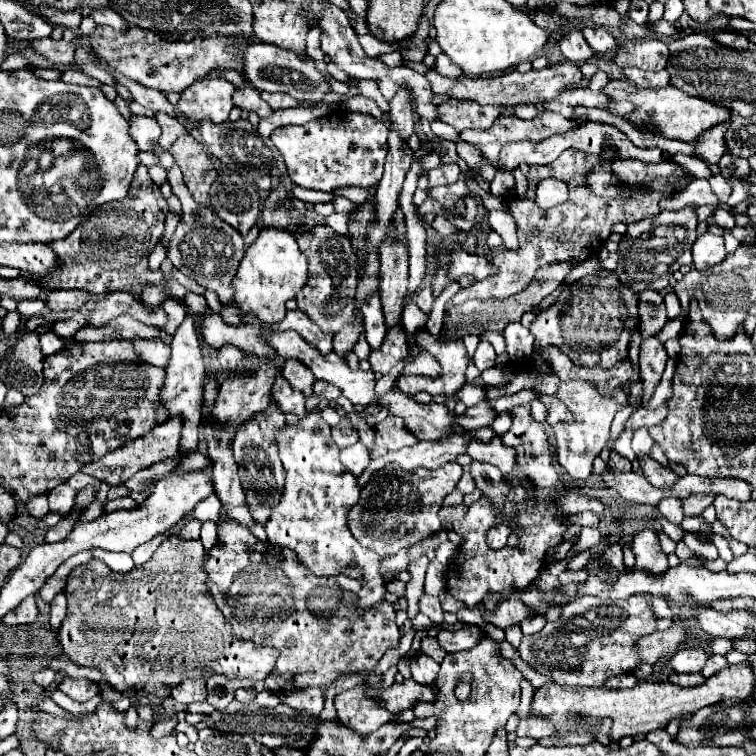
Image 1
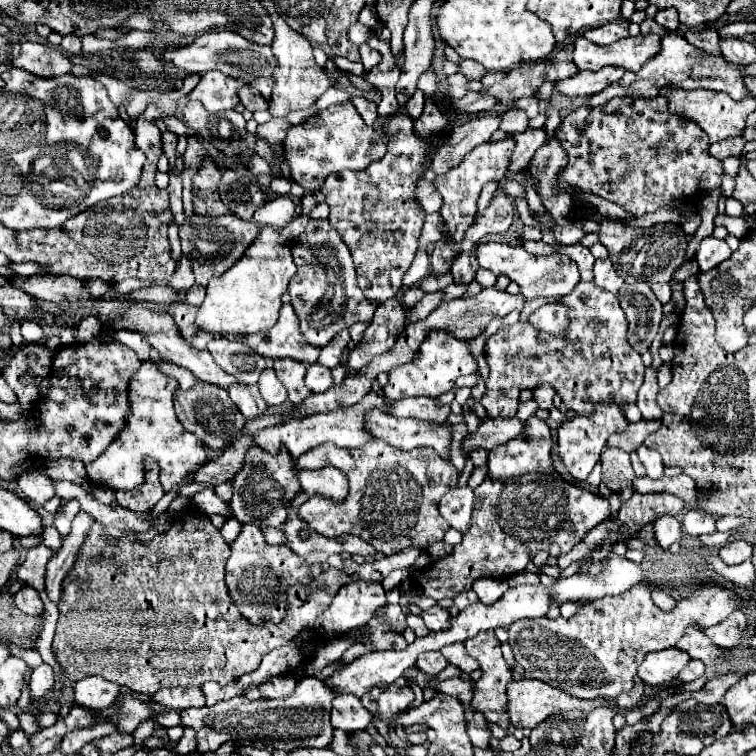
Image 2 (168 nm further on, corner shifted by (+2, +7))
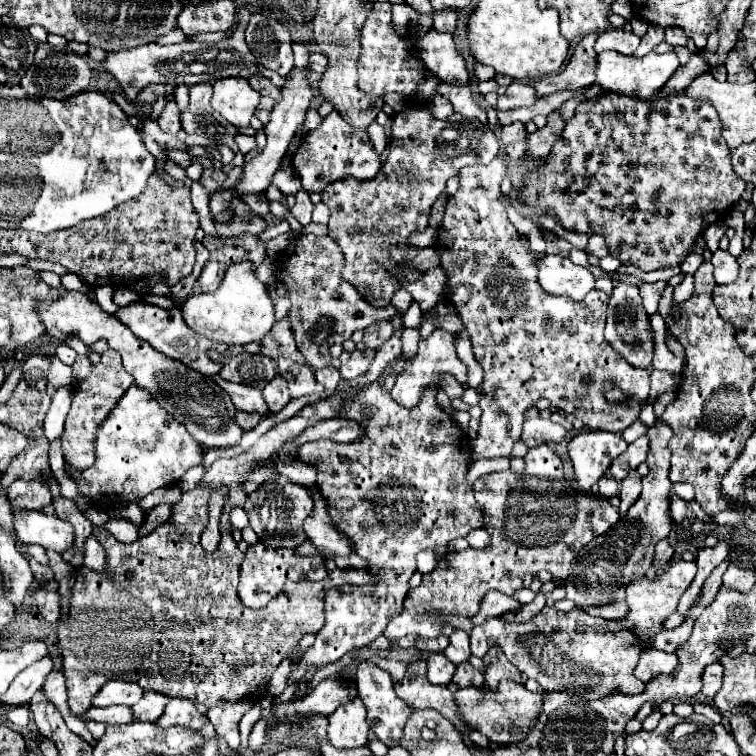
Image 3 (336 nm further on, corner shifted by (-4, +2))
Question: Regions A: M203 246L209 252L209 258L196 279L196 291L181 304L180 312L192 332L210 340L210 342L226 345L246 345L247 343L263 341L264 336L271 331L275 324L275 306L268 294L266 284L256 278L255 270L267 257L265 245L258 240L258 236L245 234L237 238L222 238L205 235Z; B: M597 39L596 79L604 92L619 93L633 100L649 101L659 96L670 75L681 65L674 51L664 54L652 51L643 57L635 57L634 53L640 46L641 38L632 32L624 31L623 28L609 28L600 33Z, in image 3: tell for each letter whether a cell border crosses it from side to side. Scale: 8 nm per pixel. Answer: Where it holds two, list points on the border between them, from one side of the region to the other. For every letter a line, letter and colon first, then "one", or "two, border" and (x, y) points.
A: two, border (253, 269), (246, 260), (234, 262), (225, 271), (214, 290), (197, 292)
B: two, border (597, 54), (610, 49), (623, 54), (633, 55)

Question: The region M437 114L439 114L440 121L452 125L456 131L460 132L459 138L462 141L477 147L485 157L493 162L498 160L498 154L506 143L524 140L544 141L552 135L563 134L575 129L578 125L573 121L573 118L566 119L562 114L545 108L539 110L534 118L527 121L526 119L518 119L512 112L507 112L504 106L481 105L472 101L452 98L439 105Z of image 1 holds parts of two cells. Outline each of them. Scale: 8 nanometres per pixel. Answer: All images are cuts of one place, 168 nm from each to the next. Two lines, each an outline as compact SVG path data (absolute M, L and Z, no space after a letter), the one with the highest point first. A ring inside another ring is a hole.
M452 99L441 103L437 108L439 120L452 125L456 131L485 130L492 127L494 121L502 114L506 114L504 106L492 106L490 104Z
M545 108L539 110L537 115L532 119L528 119L528 121L526 119L518 119L512 112L506 112L506 114L502 114L494 121L492 127L485 130L464 130L460 132L459 138L466 143L474 145L485 157L496 162L500 150L506 143L524 140L536 142L544 141L544 139L552 135L563 134L566 133L566 131L575 129L577 125L578 124L573 121L573 118L566 119L562 114L549 111L549 109Z

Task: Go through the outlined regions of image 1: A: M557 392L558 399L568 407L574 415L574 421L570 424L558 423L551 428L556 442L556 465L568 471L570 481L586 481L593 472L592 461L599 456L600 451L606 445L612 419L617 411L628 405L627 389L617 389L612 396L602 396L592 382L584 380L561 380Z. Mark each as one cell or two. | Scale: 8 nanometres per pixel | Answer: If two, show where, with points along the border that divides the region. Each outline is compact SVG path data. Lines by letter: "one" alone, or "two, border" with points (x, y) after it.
A: one

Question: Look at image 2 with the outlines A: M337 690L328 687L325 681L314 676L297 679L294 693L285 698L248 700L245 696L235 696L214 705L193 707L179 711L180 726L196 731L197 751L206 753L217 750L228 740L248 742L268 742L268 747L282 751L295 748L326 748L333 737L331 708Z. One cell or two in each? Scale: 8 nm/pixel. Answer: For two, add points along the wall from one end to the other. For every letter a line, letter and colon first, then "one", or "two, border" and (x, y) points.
A: one

